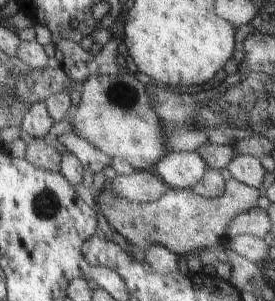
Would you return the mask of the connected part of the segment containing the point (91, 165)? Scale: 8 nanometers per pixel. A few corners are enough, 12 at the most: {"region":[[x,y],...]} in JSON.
{"region":[[73,132],[56,139],[95,174],[111,161],[111,156],[93,147]]}

